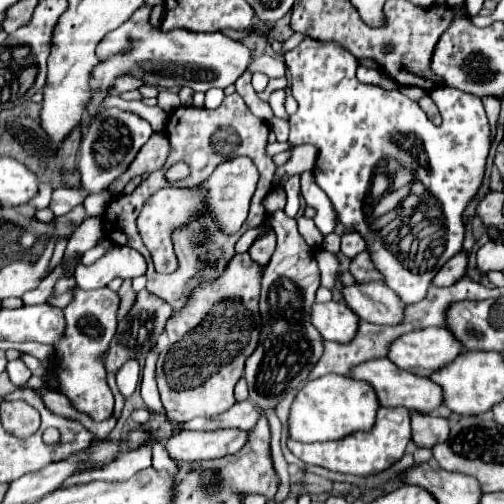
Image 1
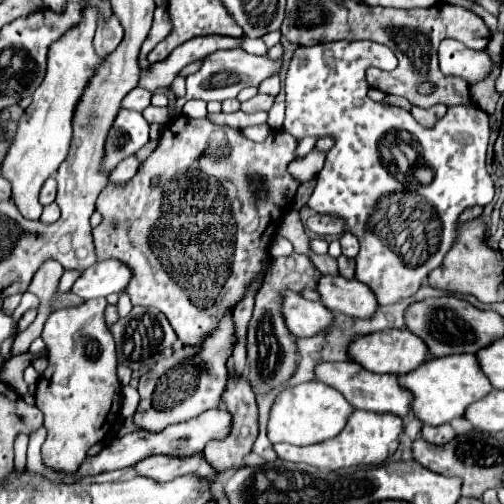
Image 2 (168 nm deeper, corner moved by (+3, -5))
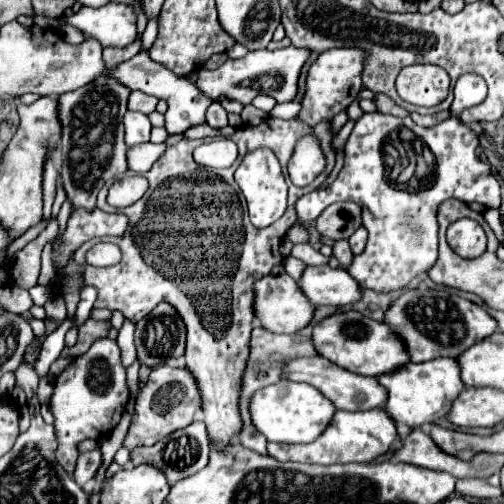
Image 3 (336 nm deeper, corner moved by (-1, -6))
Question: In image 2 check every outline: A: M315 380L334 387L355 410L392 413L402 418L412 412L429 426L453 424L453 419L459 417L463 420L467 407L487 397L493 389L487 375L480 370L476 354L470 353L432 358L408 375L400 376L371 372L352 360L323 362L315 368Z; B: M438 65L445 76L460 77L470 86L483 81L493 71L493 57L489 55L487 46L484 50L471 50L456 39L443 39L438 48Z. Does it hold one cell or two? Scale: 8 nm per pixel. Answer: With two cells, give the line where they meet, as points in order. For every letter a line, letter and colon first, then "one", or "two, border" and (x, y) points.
A: two, border (398, 376), (398, 382), (411, 392), (412, 411)
B: one

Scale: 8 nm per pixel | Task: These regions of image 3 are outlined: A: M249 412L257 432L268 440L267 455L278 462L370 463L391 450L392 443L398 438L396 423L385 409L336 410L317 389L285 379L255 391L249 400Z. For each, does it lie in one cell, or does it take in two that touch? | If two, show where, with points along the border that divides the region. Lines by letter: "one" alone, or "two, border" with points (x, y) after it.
A: two, border (337, 410), (322, 432), (312, 441), (298, 443), (268, 442)

